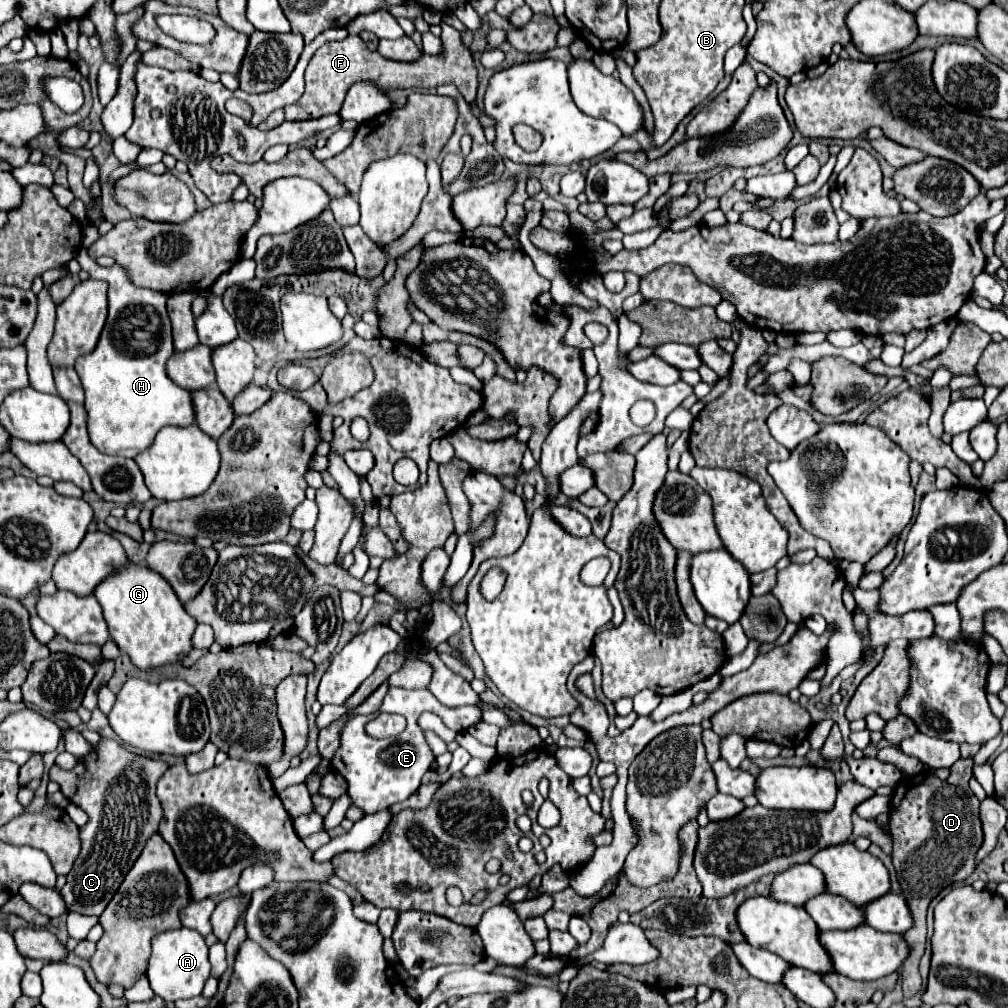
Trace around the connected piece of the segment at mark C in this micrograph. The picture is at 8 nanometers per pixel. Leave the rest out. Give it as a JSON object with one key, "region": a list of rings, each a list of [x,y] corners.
{"region":[[[100,737],[100,743],[92,745],[84,757],[78,757],[74,769],[66,771],[58,765],[50,769],[50,781],[58,783],[70,803],[84,809],[90,817],[80,829],[82,853],[68,873],[66,885],[60,889],[70,911],[82,915],[100,915],[106,909],[126,873],[132,869],[134,861],[144,849],[148,837],[158,831],[162,807],[156,797],[156,781],[166,769],[168,763],[134,755],[120,747],[114,739],[106,737]]]}

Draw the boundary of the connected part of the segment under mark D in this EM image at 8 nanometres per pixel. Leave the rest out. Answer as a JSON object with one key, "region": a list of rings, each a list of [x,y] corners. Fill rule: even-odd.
{"region":[[[972,757],[970,759],[960,759],[956,765],[950,767],[950,777],[946,781],[938,781],[938,777],[930,771],[922,771],[912,777],[904,777],[896,787],[890,803],[890,825],[892,825],[892,837],[894,837],[894,849],[892,849],[892,863],[896,869],[898,883],[902,887],[902,895],[908,901],[908,909],[912,913],[914,925],[908,929],[908,933],[902,933],[904,941],[908,941],[908,949],[912,953],[908,955],[908,961],[904,961],[904,969],[900,969],[902,975],[902,987],[904,995],[910,997],[920,991],[922,981],[918,973],[918,963],[924,953],[924,941],[926,941],[926,909],[928,903],[948,885],[962,883],[966,877],[972,875],[974,871],[974,857],[976,851],[982,845],[982,825],[978,817],[978,805],[980,801],[974,797],[974,793],[968,787],[968,781],[972,777]]]}

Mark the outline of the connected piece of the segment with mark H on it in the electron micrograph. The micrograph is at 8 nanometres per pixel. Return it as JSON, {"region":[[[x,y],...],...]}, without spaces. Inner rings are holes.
{"region":[[[76,259],[92,279],[108,283],[108,319],[96,349],[76,359],[76,373],[84,387],[88,437],[106,455],[136,457],[166,425],[192,425],[190,393],[166,375],[166,361],[174,353],[172,327],[166,313],[168,295],[130,283],[120,265],[100,267],[94,259]]]}

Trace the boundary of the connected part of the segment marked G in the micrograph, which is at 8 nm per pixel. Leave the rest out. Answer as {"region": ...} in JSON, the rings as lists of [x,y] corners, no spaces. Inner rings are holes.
{"region":[[[128,563],[128,569],[120,569],[120,573],[106,577],[94,589],[94,597],[102,605],[110,637],[116,641],[120,651],[130,655],[136,667],[148,669],[178,663],[192,649],[190,639],[196,629],[196,621],[186,613],[176,593],[156,571]]]}

